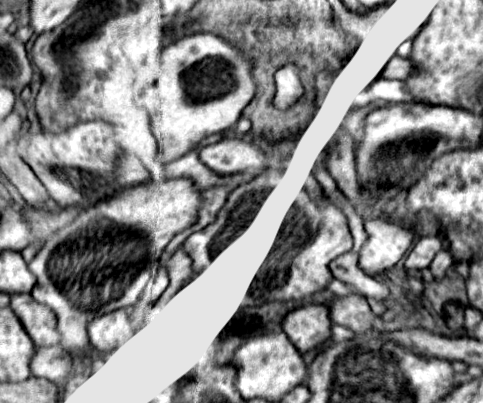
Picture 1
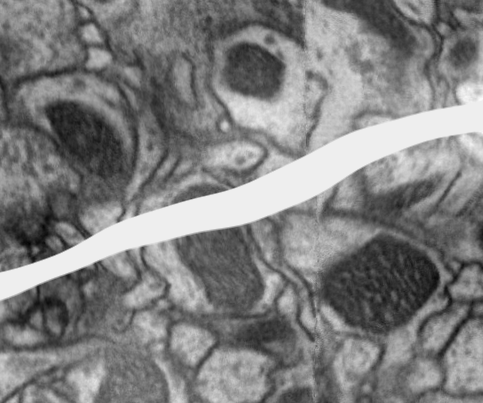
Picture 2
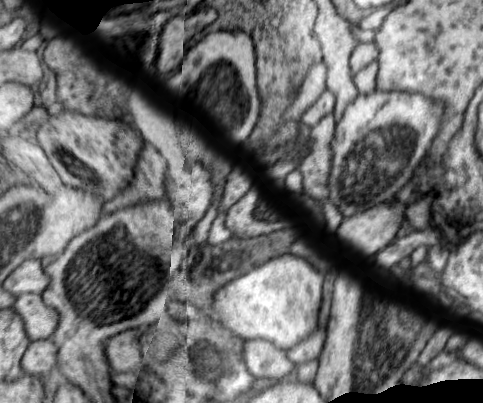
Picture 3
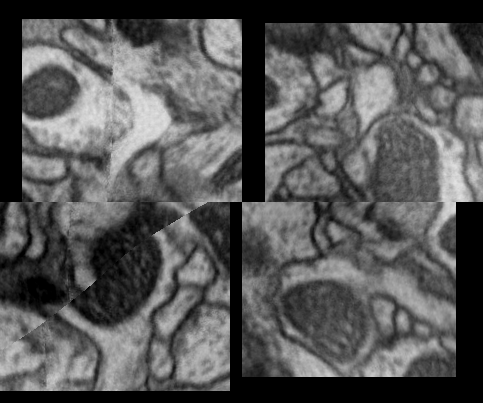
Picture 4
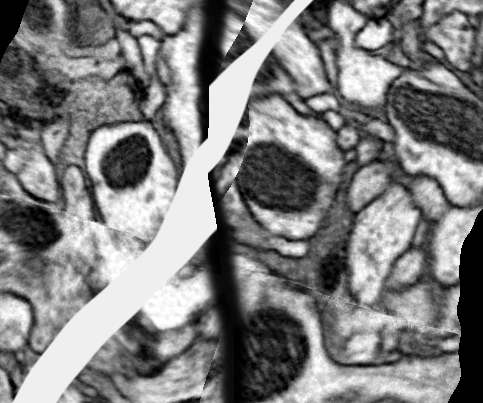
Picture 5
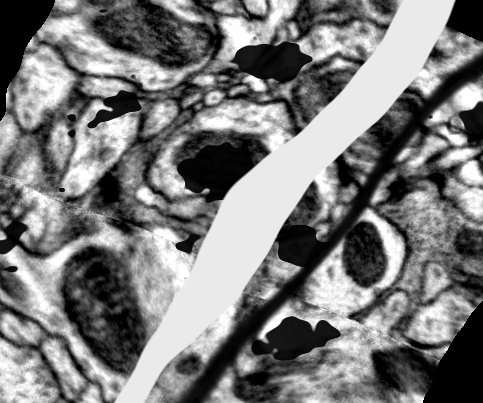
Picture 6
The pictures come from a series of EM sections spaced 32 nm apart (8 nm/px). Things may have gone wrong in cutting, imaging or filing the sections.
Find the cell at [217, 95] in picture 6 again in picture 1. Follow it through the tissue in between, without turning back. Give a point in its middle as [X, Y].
[345, 268]

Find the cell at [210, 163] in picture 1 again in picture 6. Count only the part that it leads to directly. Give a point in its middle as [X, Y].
[390, 132]

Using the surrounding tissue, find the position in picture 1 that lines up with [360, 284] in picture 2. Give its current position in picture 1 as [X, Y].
[116, 258]

